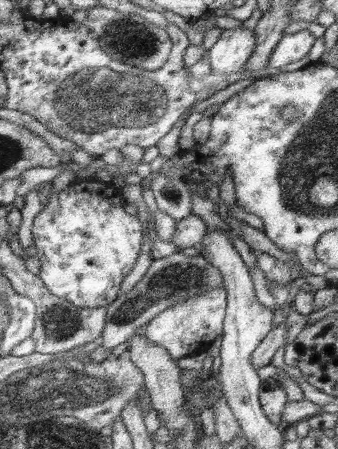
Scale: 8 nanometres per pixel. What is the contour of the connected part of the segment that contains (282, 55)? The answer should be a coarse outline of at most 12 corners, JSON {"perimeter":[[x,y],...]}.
{"perimeter":[[309,30],[285,34],[268,65],[280,68],[303,59],[315,40]]}

